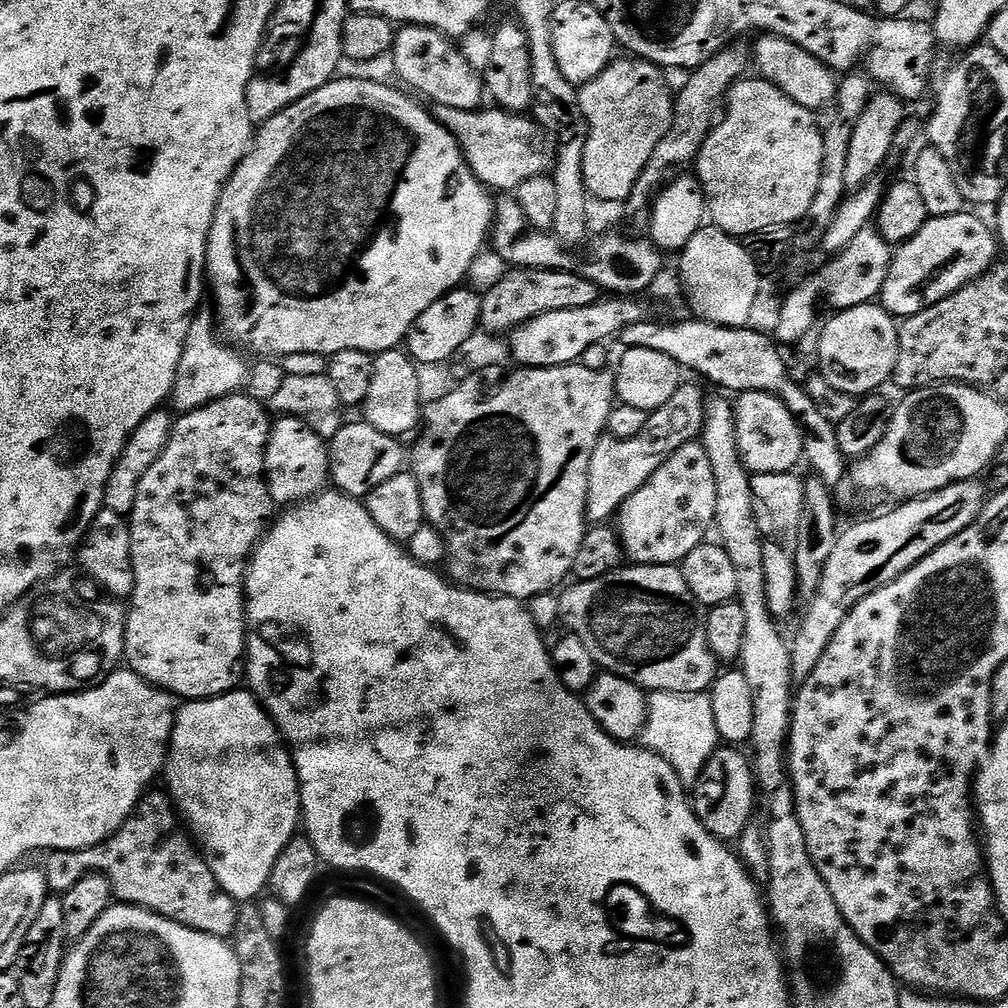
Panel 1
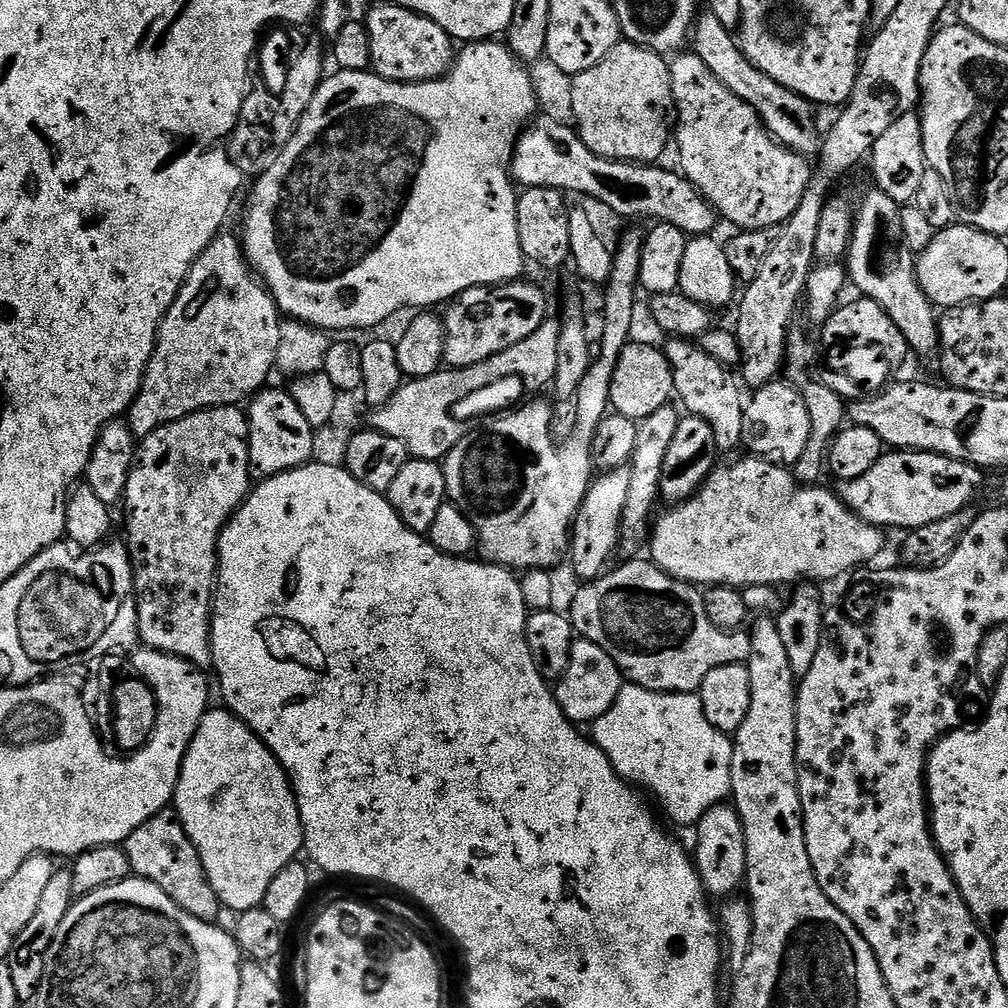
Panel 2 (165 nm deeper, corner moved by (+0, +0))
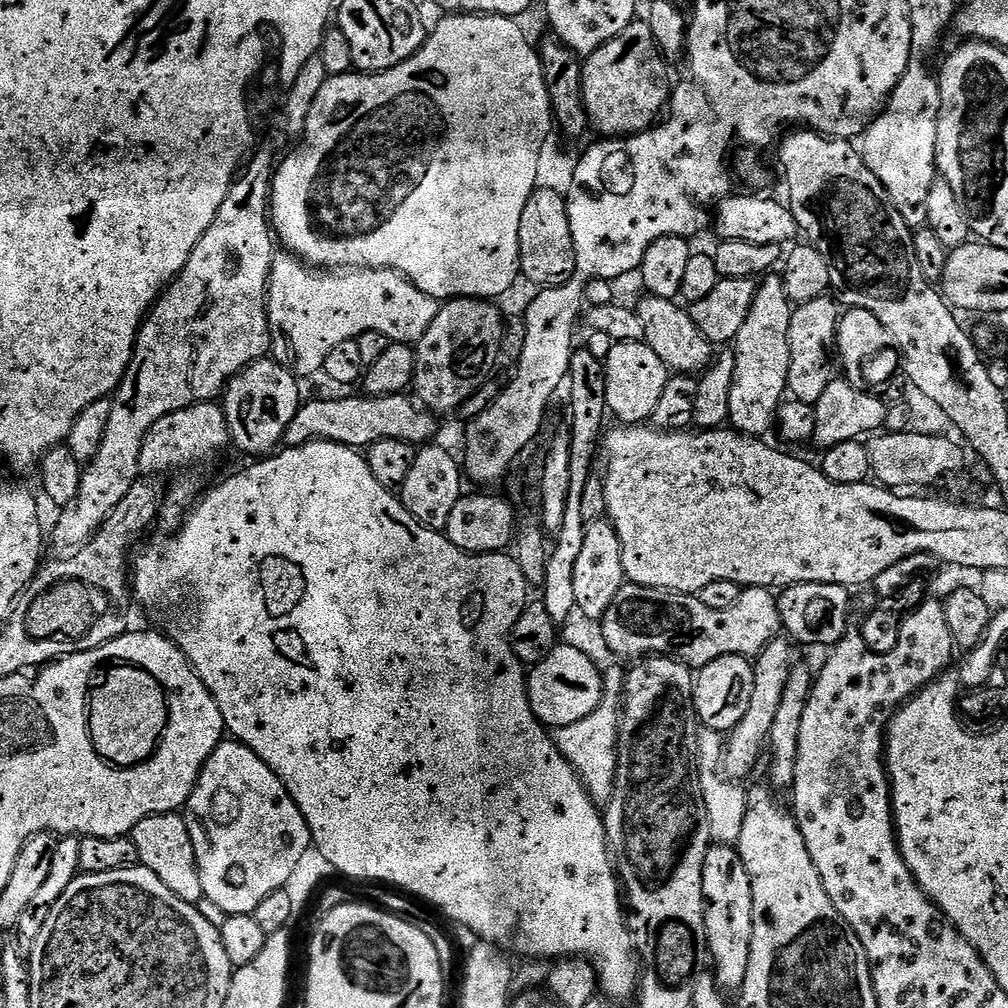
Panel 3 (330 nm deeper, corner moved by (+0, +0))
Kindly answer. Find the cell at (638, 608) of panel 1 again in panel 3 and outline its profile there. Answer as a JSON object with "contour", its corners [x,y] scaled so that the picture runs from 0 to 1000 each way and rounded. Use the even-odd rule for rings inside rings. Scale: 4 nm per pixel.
{"contour":[[[626,577],[618,579],[613,589],[609,589],[609,597],[605,597],[593,622],[599,630],[600,641],[611,651],[627,651],[626,653],[642,653],[648,649],[666,651],[668,655],[673,655],[688,665],[699,663],[704,657],[717,651],[749,653],[776,627],[771,588],[764,583],[738,583],[728,601],[723,601],[721,605],[704,605],[704,601],[694,596],[693,590],[633,581]]]}

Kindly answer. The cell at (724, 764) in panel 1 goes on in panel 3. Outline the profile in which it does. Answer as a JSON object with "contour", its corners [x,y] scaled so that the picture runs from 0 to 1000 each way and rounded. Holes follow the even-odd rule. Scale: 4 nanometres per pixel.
{"contour":[[[707,836],[699,847],[696,863],[696,887],[700,931],[705,955],[710,955],[708,967],[715,980],[733,982],[740,970],[740,958],[744,954],[744,931],[748,923],[748,895],[744,867],[736,855],[733,844],[727,838]]]}

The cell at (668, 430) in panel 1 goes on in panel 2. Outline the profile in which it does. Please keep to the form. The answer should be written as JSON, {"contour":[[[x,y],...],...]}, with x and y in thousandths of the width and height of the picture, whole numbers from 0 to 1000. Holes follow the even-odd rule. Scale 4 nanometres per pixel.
{"contour":[[[626,463],[610,464],[595,468],[583,483],[581,494],[567,517],[565,560],[576,576],[594,575],[604,563],[603,555],[612,547],[615,539],[615,519],[621,506],[621,489],[625,482]]]}

